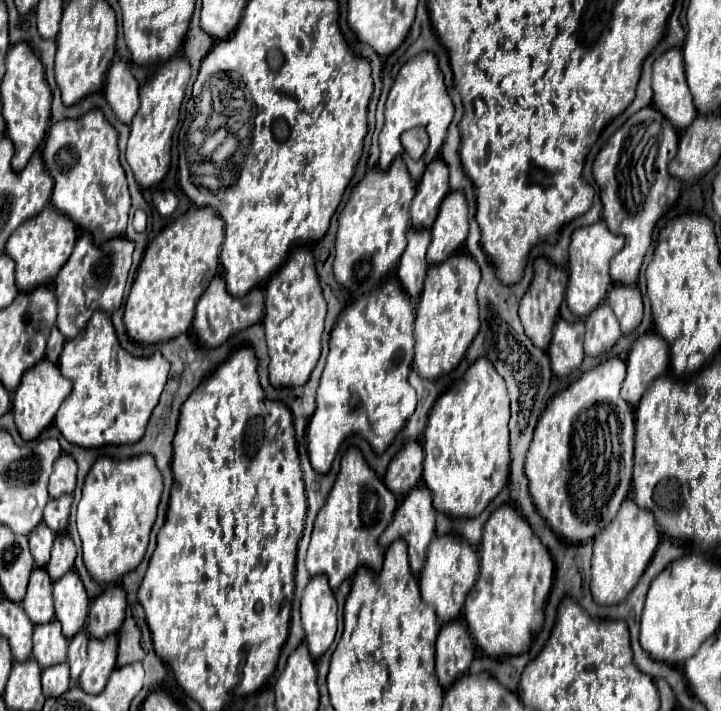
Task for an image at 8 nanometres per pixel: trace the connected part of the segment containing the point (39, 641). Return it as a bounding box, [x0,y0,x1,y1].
[32,620,68,670]

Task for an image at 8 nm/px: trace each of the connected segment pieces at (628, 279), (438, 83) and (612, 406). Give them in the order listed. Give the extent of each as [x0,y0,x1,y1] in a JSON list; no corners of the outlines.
[[594,106,680,286],[380,52,454,182],[526,358,634,544]]

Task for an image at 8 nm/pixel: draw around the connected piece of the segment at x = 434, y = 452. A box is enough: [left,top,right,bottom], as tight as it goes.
[424,358,510,518]

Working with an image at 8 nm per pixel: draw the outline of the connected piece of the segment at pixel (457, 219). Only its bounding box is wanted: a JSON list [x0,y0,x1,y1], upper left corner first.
[428,192,468,262]

